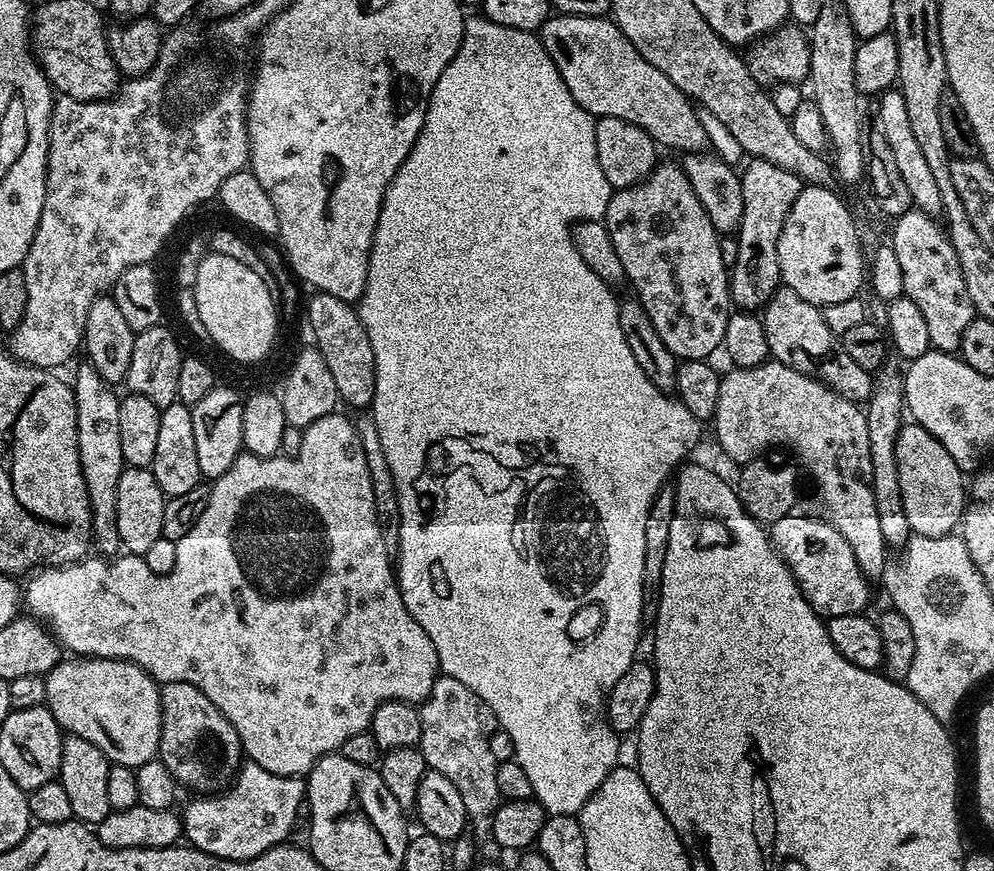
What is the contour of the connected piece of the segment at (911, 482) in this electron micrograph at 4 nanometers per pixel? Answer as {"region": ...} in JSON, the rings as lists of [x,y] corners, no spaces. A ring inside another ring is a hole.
{"region":[[[908,422],[897,434],[896,458],[902,506],[913,533],[926,538],[955,533],[966,507],[966,476],[946,454],[946,446],[920,424]]]}

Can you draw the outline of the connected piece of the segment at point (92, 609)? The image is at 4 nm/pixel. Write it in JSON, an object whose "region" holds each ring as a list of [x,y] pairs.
{"region":[[[333,414],[323,416],[309,426],[303,429],[300,440],[300,453],[297,454],[296,460],[291,460],[285,454],[277,454],[275,456],[251,456],[246,451],[241,451],[240,456],[234,462],[234,466],[230,466],[230,470],[226,474],[222,474],[218,479],[211,481],[208,488],[208,501],[206,502],[206,510],[202,510],[202,518],[198,518],[198,522],[194,522],[194,526],[190,530],[190,534],[186,534],[186,538],[176,541],[177,553],[175,555],[174,568],[165,576],[159,576],[152,573],[145,562],[143,556],[133,556],[131,554],[120,554],[112,559],[85,558],[77,560],[74,564],[62,564],[59,566],[44,566],[39,570],[33,571],[27,577],[28,585],[23,585],[22,588],[22,604],[25,609],[29,608],[31,615],[39,620],[49,632],[56,638],[56,643],[61,649],[70,651],[80,658],[99,658],[102,660],[128,660],[132,664],[136,664],[142,670],[150,673],[154,679],[161,685],[169,684],[170,682],[190,682],[190,686],[194,686],[198,690],[202,690],[202,694],[206,694],[206,698],[210,698],[210,702],[214,702],[214,706],[218,706],[218,710],[223,716],[228,719],[230,726],[234,726],[234,730],[240,739],[240,747],[243,755],[247,757],[251,763],[262,766],[262,770],[270,770],[270,774],[278,774],[279,776],[298,776],[303,777],[311,772],[312,767],[316,765],[317,760],[321,760],[326,755],[335,753],[340,750],[347,739],[352,738],[360,732],[367,733],[371,729],[373,721],[377,719],[379,710],[383,704],[388,704],[391,700],[401,700],[402,703],[408,704],[404,706],[416,706],[427,700],[434,688],[434,684],[438,676],[441,675],[440,663],[438,662],[438,654],[434,650],[434,642],[430,642],[430,638],[426,638],[426,630],[422,630],[422,626],[418,626],[418,622],[414,622],[414,618],[406,610],[406,606],[402,602],[402,594],[400,587],[396,584],[396,574],[394,571],[393,561],[386,552],[386,548],[382,544],[382,533],[378,528],[378,520],[375,518],[374,510],[374,491],[371,486],[370,469],[366,462],[366,454],[363,453],[362,442],[360,441],[360,433],[357,425],[351,424],[346,417],[341,414]]]}

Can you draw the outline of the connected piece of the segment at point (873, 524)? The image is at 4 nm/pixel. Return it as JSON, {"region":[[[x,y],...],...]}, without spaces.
{"region":[[[771,358],[753,368],[733,367],[729,371],[728,373],[726,371],[723,373],[720,381],[718,406],[716,407],[716,415],[714,417],[716,440],[720,443],[721,450],[724,451],[730,459],[737,460],[737,465],[743,466],[747,464],[749,460],[763,457],[765,455],[764,451],[766,451],[771,444],[776,448],[789,448],[789,450],[800,459],[801,466],[812,475],[812,480],[816,483],[816,504],[820,507],[819,515],[827,520],[830,526],[834,526],[834,530],[838,530],[838,534],[842,534],[842,538],[846,538],[846,542],[850,542],[850,550],[854,550],[854,558],[865,576],[869,578],[880,578],[883,574],[884,565],[890,560],[890,549],[887,542],[882,538],[882,526],[878,522],[878,513],[874,506],[874,490],[871,489],[869,431],[867,429],[865,409],[861,407],[857,401],[847,400],[839,396],[838,393],[830,391],[827,386],[820,383],[816,376],[807,376],[805,372],[799,372],[790,366],[782,366],[782,362]]]}

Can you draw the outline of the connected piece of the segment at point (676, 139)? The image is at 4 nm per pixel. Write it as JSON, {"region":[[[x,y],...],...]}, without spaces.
{"region":[[[556,14],[540,29],[540,37],[571,96],[594,118],[620,118],[638,125],[659,147],[678,150],[680,154],[703,152],[709,147],[693,101],[638,53],[615,21],[607,17]]]}

